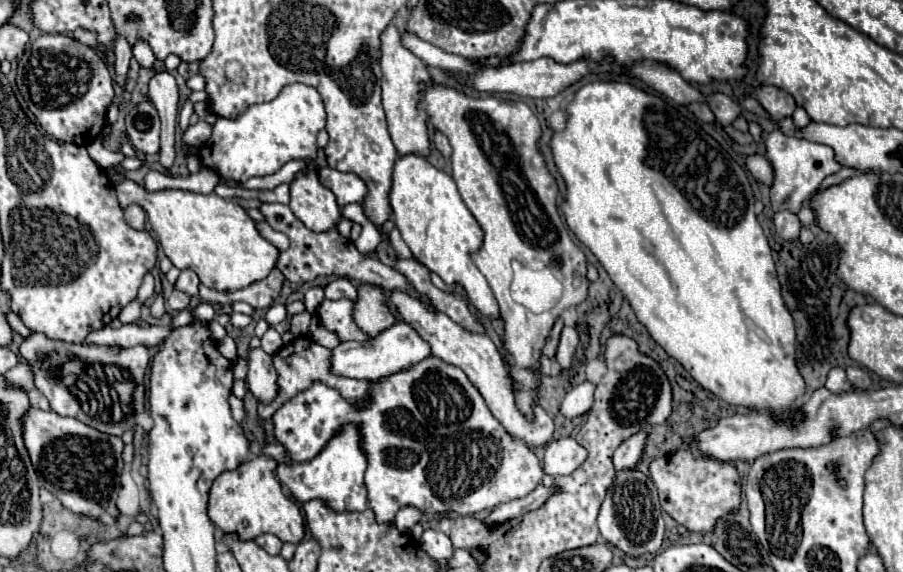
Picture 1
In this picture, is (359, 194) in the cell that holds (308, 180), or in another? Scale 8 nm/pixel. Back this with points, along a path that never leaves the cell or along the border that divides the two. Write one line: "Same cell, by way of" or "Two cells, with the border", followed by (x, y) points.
Two cells, with the border (319, 169), (318, 175), (322, 185), (334, 193), (338, 207), (341, 210)

